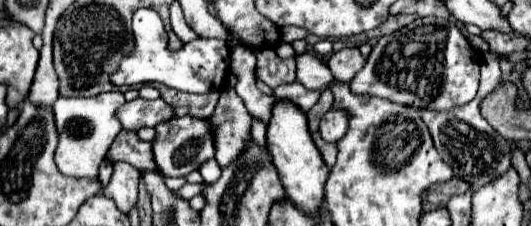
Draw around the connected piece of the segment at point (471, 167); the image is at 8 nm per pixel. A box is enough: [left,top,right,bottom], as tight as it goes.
[420,52,512,190]

